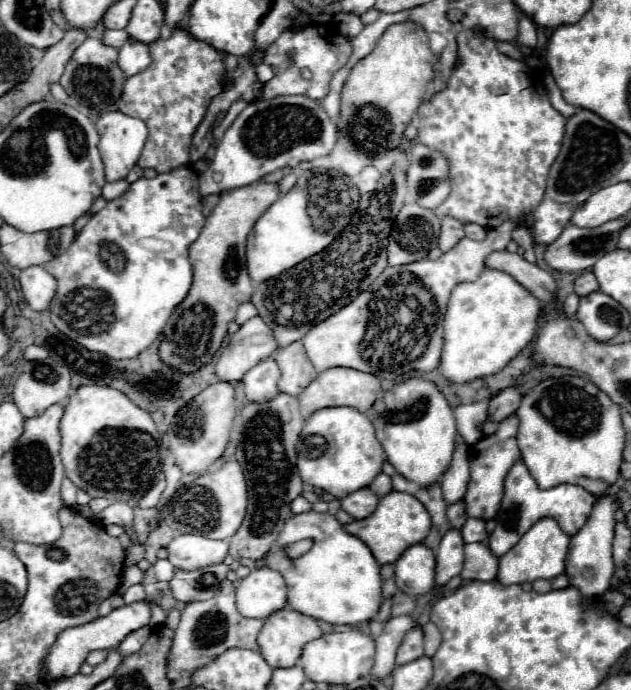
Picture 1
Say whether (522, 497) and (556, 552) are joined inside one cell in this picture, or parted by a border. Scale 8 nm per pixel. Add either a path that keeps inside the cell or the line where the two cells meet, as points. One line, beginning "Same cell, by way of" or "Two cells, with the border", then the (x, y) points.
Two cells, with the border (499, 559), (510, 548), (513, 548), (518, 543), (518, 540), (542, 518), (555, 518), (562, 527), (562, 530), (571, 537)

